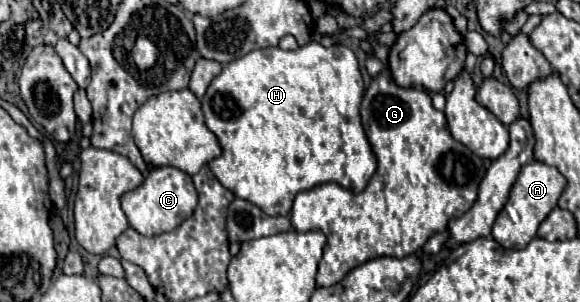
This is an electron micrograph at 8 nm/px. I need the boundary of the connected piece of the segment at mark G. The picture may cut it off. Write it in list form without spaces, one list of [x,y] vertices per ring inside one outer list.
[[[390,70],[378,74],[372,80],[370,88],[364,94],[360,114],[362,114],[366,136],[372,144],[374,154],[378,156],[378,170],[370,178],[368,186],[356,194],[334,182],[320,184],[312,190],[300,192],[294,200],[292,214],[290,214],[292,226],[298,232],[322,230],[328,238],[324,256],[318,266],[318,278],[316,278],[318,286],[338,284],[352,268],[368,260],[380,256],[406,258],[418,252],[430,236],[446,230],[448,220],[462,216],[476,202],[478,186],[486,172],[484,160],[452,138],[452,134],[448,132],[444,112],[432,106],[430,96],[424,90],[400,88],[392,80]]]

